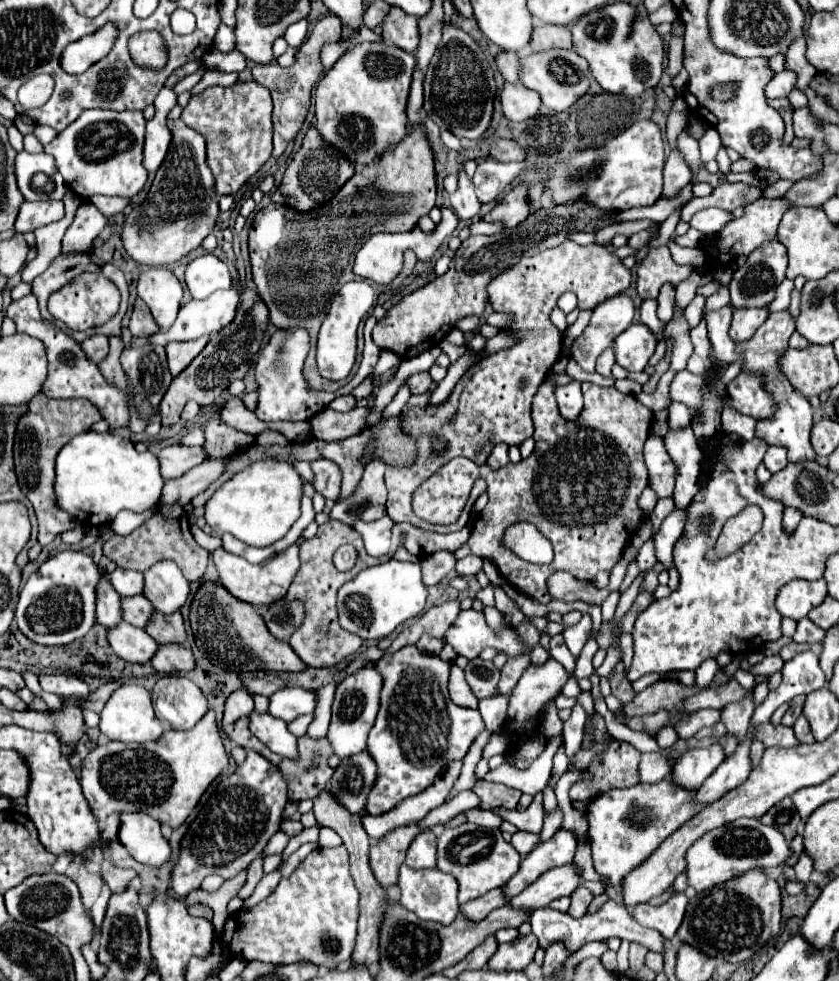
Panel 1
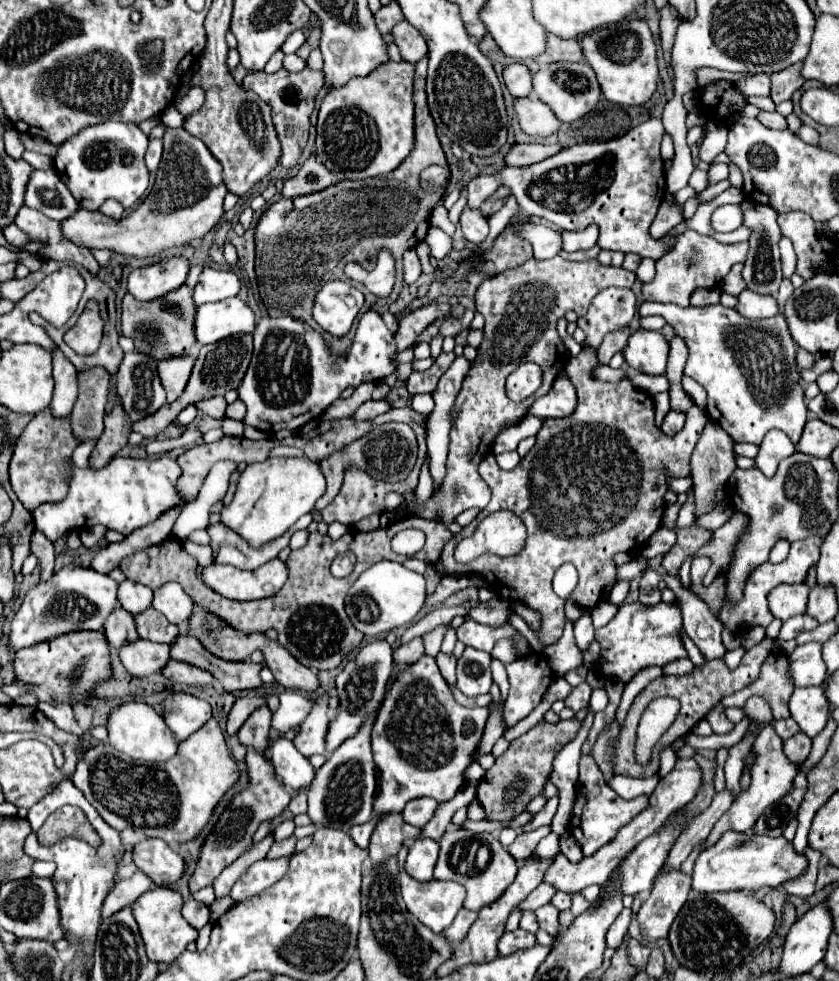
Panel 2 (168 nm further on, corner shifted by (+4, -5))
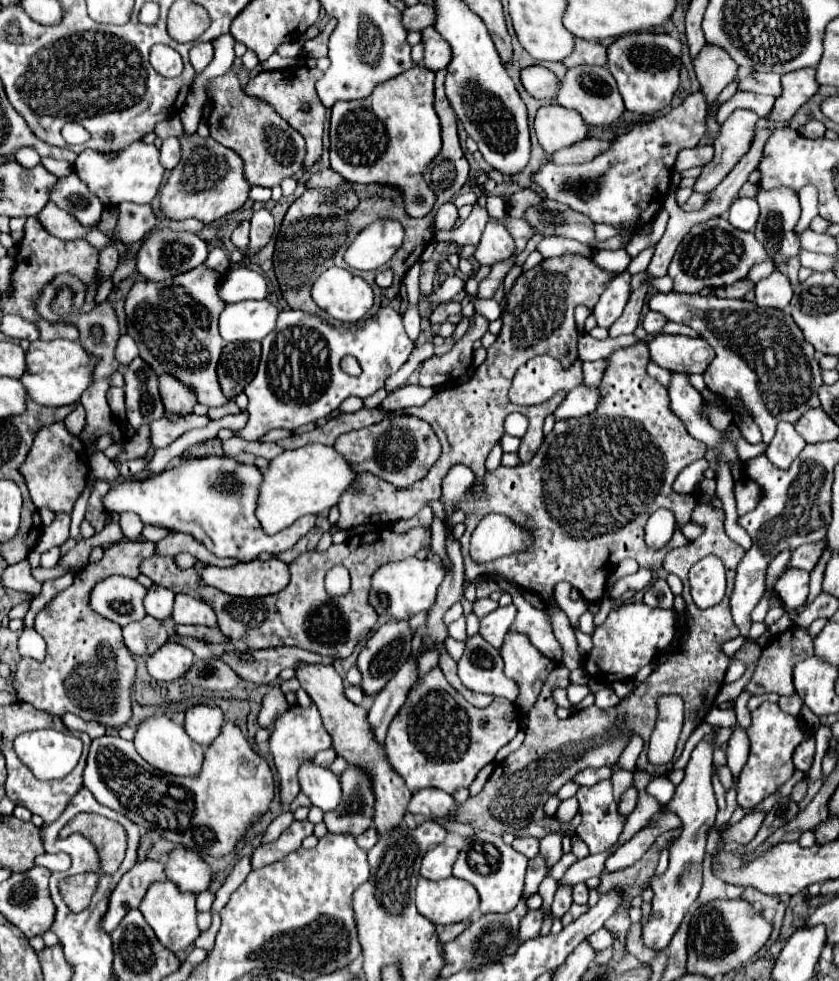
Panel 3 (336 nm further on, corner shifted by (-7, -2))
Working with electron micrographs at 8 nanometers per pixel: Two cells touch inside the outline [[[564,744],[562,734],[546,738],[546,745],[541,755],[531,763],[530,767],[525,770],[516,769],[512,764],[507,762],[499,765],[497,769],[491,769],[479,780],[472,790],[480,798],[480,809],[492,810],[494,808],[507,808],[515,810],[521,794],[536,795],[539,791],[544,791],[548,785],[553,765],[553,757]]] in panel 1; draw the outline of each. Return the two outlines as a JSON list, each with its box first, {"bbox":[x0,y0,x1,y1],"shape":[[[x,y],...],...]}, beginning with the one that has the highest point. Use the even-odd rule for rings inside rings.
[{"bbox":[482,734,564,795],"shape":[[[562,734],[546,738],[546,745],[541,755],[525,770],[516,769],[507,762],[491,769],[482,777],[482,780],[502,783],[505,786],[519,789],[522,794],[536,795],[544,791],[548,785],[553,765],[553,757],[564,744]]]},{"bbox":[472,779,522,810],"shape":[[[482,779],[472,787],[472,790],[480,798],[480,809],[486,810],[494,808],[515,810],[522,794],[519,789]]]}]

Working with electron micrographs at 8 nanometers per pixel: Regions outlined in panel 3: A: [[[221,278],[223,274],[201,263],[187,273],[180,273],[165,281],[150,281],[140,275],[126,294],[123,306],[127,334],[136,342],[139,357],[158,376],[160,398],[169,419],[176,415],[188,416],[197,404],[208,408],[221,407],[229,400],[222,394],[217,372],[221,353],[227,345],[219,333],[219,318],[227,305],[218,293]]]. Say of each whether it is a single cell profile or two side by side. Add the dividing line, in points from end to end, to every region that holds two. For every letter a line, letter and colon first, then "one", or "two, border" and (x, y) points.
A: two, border (158, 376), (163, 373), (173, 376), (191, 390), (197, 403)

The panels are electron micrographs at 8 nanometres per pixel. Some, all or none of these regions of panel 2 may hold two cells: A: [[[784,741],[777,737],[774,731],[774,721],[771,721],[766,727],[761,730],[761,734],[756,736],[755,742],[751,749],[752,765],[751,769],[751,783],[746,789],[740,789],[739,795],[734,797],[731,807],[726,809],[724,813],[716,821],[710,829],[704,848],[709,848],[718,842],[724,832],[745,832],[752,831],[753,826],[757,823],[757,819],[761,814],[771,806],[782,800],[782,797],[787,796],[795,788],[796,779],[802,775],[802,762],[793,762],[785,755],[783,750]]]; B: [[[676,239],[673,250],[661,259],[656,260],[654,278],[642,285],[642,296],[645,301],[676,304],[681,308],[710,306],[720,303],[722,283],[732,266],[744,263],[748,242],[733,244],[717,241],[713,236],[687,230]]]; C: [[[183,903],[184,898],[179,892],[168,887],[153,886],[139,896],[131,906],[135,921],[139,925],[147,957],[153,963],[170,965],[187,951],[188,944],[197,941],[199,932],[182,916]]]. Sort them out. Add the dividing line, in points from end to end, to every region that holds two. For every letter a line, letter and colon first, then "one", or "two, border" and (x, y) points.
A: one
B: two, border (719, 284), (715, 284), (710, 288), (698, 287), (689, 296), (690, 304)
C: one

